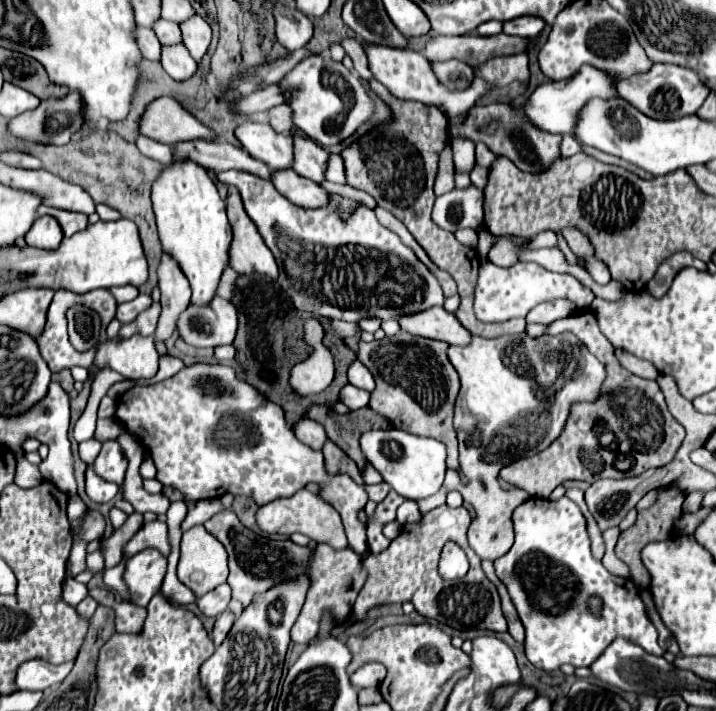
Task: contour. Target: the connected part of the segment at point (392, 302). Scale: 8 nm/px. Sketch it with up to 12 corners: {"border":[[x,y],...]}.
{"border":[[220,172],[314,316],[360,322],[444,306],[436,276],[354,206],[306,210]]}

